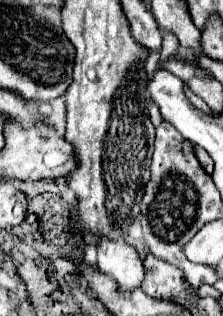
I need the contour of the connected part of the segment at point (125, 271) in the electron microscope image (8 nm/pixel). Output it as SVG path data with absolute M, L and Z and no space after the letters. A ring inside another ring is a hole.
M100 239L98 247L98 267L102 273L110 275L120 291L138 289L144 281L144 265L132 245L112 243L110 239Z

